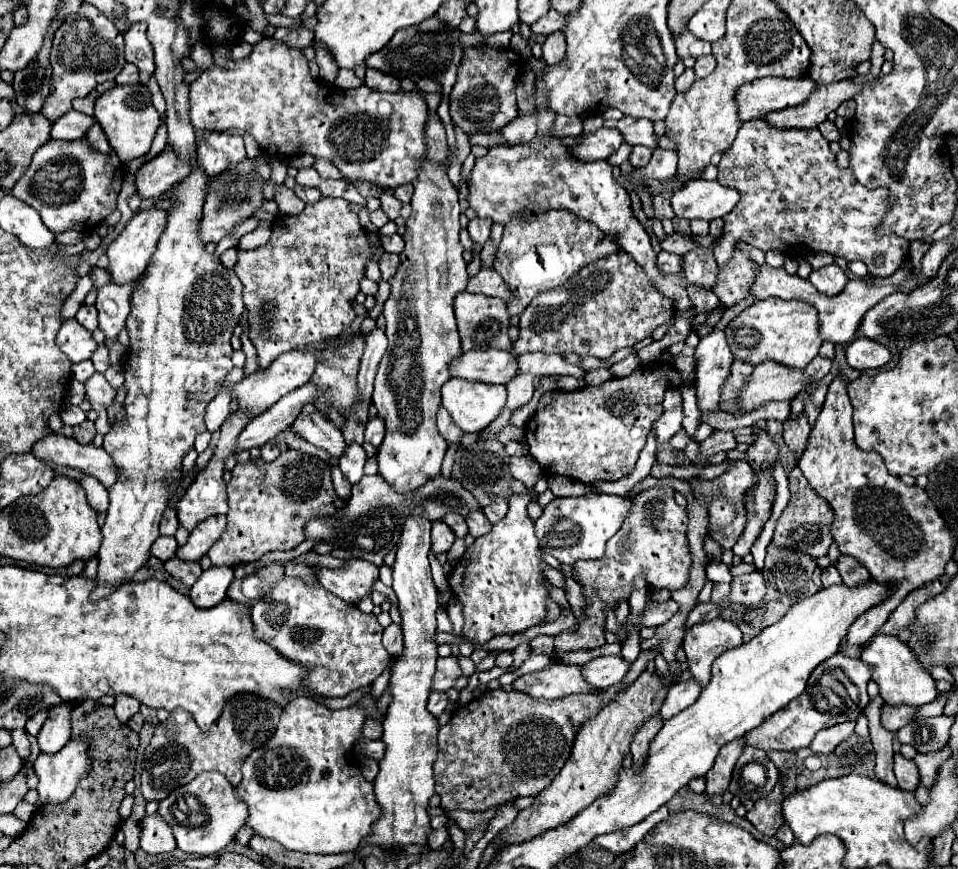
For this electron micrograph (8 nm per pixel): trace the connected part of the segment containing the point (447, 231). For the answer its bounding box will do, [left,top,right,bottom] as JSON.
[372,160,468,492]

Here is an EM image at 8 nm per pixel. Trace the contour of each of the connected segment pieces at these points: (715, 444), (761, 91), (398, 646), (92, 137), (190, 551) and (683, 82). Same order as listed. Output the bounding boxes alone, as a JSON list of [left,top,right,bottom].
[[700,430,736,458],[736,78,816,122],[382,624,404,656],[86,124,110,152],[176,516,226,562],[676,70,696,92]]

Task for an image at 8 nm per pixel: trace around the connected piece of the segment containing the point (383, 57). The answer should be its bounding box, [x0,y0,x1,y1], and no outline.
[366,16,464,96]

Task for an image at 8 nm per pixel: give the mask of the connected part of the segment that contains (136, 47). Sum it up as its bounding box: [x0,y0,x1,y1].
[124,22,154,86]

